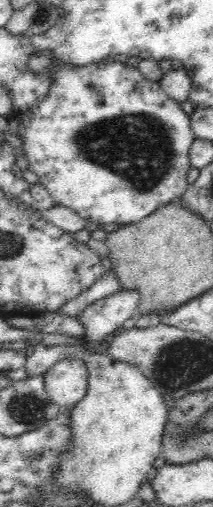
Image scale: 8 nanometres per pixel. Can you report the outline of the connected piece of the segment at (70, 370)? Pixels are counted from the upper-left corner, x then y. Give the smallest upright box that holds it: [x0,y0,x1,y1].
[43,358,87,411]

